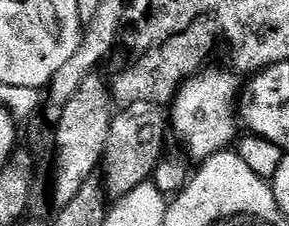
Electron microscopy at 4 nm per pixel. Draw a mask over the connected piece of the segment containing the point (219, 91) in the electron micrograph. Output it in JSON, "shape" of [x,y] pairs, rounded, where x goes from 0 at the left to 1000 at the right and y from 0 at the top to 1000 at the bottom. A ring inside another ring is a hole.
{"shape":[[[699,305],[644,354],[592,442],[595,588],[599,575],[612,588],[612,611],[640,642],[644,673],[682,699],[678,708],[706,708],[796,659],[810,642],[806,606],[820,593],[813,473],[827,451],[827,376],[803,345],[803,323],[761,327],[751,310],[720,305]]]}

